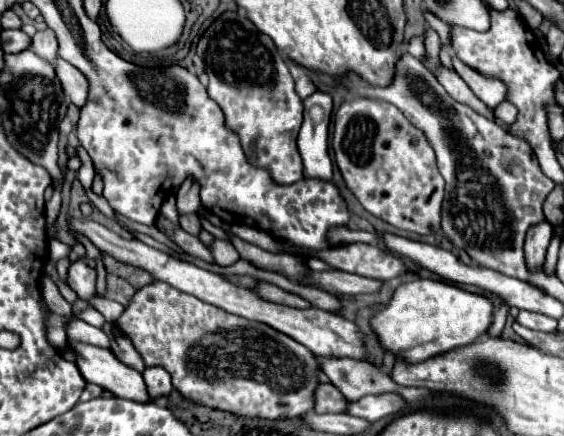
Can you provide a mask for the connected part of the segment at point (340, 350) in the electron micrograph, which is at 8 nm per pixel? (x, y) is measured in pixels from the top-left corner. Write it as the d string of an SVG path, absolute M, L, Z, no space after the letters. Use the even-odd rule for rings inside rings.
M69 217L69 229L77 229L85 237L89 237L91 243L99 251L103 251L107 255L113 255L115 259L119 259L123 263L131 263L135 267L141 267L141 269L149 271L151 275L155 275L155 279L165 281L165 283L169 283L171 287L175 287L175 289L179 289L183 293L189 293L193 297L197 297L197 299L203 299L205 303L211 303L211 305L221 307L221 309L225 309L229 313L241 315L245 319L267 323L273 329L277 329L281 333L287 333L289 337L295 337L295 341L303 343L315 355L321 355L321 357L351 357L351 359L357 359L357 361L367 361L365 335L361 333L361 329L353 321L347 321L341 315L335 315L335 313L329 313L329 311L323 311L323 309L317 309L317 307L291 309L291 307L285 307L285 305L267 303L267 301L255 297L255 293L251 293L249 289L237 287L237 285L229 283L225 277L221 277L217 273L201 269L195 263L177 259L177 257L173 257L169 253L157 251L157 249L153 249L153 247L149 247L149 245L145 245L145 243L141 243L137 239L121 239L119 235L115 235L107 227L95 223L95 221L89 221L89 219L73 219L73 217Z

